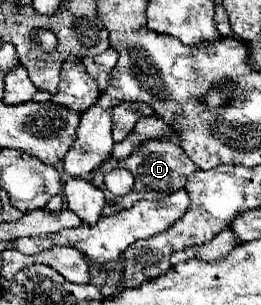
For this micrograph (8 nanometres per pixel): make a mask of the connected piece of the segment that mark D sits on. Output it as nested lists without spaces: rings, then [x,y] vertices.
[[[152,139],[152,141],[144,141],[140,143],[130,157],[126,159],[114,159],[114,157],[108,157],[96,171],[94,171],[94,177],[92,177],[92,183],[100,189],[104,189],[102,185],[102,177],[106,175],[106,171],[110,169],[130,169],[136,177],[136,185],[134,185],[134,191],[130,195],[124,195],[124,197],[116,197],[112,193],[106,193],[106,207],[104,207],[104,215],[114,215],[122,209],[130,209],[134,203],[142,201],[142,199],[160,199],[160,197],[168,197],[170,193],[182,189],[186,185],[186,179],[190,173],[198,171],[198,165],[194,165],[190,161],[190,157],[184,153],[184,149],[180,145],[176,145],[174,141],[160,141],[160,139]]]

